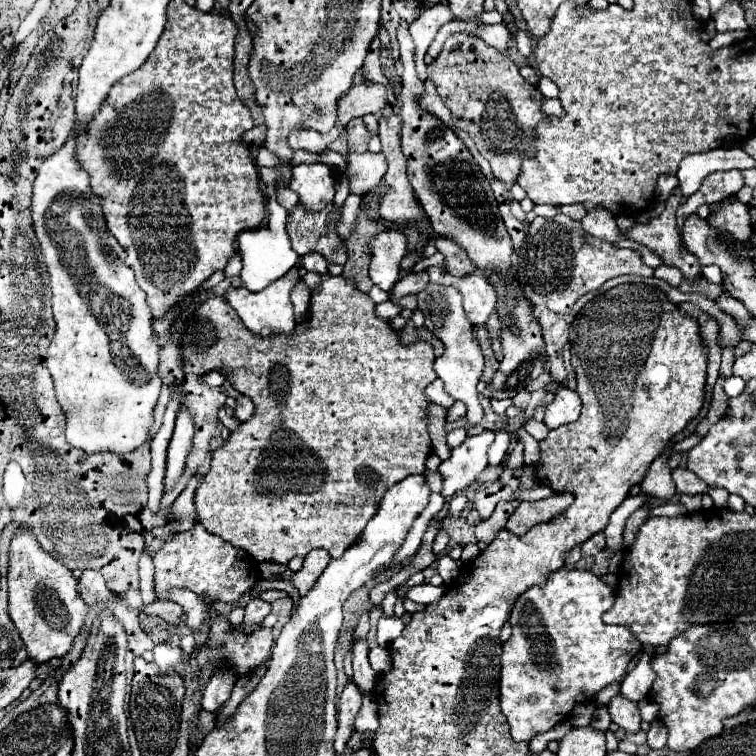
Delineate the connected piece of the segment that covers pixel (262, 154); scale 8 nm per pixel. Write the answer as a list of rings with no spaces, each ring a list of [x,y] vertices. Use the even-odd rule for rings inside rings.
[[[258,148],[256,150],[256,164],[258,166],[274,166],[274,162],[282,162],[282,160],[274,158],[266,148]]]

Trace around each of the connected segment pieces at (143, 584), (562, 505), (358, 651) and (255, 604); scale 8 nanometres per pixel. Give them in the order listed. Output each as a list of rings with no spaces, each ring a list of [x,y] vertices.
[[[146,540],[146,548],[144,548],[142,556],[140,556],[140,592],[142,592],[144,604],[154,602],[154,592],[152,592],[154,564],[152,564],[152,556],[148,552],[148,544],[150,544],[150,540]]]
[[[560,492],[540,502],[520,502],[514,514],[508,518],[506,528],[514,534],[526,534],[532,526],[554,520],[560,512],[564,512],[574,502],[574,494]]]
[[[358,640],[354,644],[354,682],[362,694],[370,694],[376,684],[376,672],[368,664],[368,644],[366,640]]]
[[[252,598],[252,600],[246,604],[246,618],[244,618],[246,628],[244,628],[244,630],[252,630],[254,624],[262,622],[262,620],[270,614],[270,610],[272,610],[272,608],[270,608],[268,602],[264,602],[264,600],[260,600],[260,598]]]

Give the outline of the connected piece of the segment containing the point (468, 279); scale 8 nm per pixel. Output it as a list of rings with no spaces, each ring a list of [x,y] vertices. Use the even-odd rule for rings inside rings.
[[[440,266],[426,268],[430,276],[430,284],[442,284],[442,286],[454,286],[464,296],[464,312],[472,326],[486,324],[492,310],[496,308],[496,292],[482,278],[482,274],[466,274],[466,276],[452,276],[444,272]]]

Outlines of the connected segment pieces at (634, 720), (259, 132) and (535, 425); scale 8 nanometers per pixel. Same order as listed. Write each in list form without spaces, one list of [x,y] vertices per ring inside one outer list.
[[[622,694],[614,696],[608,704],[610,710],[610,718],[616,726],[624,728],[628,734],[636,734],[640,730],[640,710],[638,704],[624,698]]]
[[[264,124],[254,126],[252,130],[246,130],[242,134],[242,144],[244,146],[260,146],[264,142],[264,136],[266,136],[266,126]]]
[[[530,420],[528,424],[524,424],[524,428],[526,428],[526,430],[528,430],[528,432],[538,440],[538,442],[544,440],[544,438],[548,436],[548,432],[550,432],[548,426],[546,426],[544,422],[536,422],[536,420]]]

